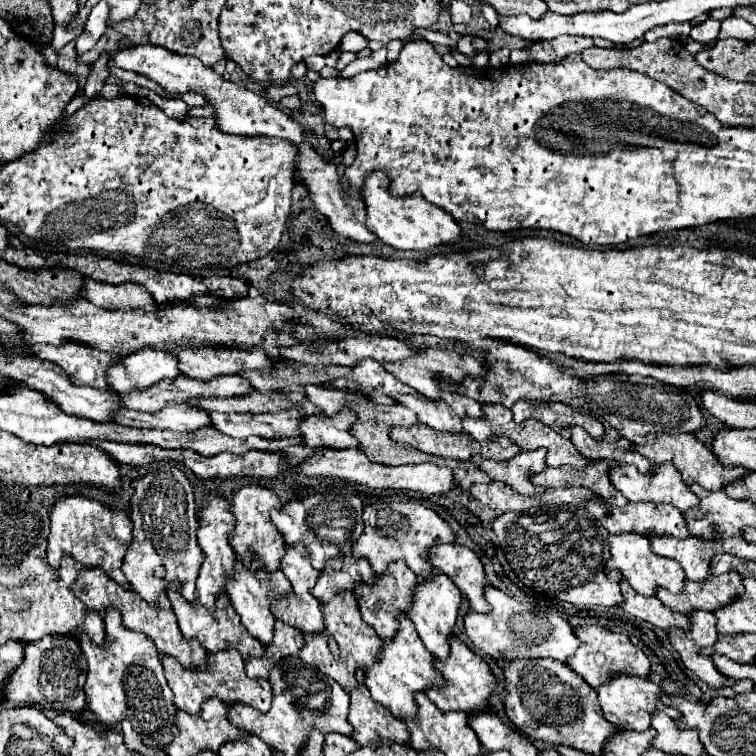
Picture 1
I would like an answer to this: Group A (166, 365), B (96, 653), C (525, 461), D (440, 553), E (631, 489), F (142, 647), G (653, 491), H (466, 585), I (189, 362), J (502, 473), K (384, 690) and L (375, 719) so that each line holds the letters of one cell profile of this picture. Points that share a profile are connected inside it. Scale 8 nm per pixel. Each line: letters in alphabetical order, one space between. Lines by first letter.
A
B F
C J
D H
E G
I
K
L

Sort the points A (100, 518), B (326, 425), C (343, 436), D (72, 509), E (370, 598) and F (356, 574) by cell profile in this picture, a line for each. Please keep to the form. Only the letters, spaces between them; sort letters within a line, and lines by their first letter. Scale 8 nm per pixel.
A D
B C
E
F

